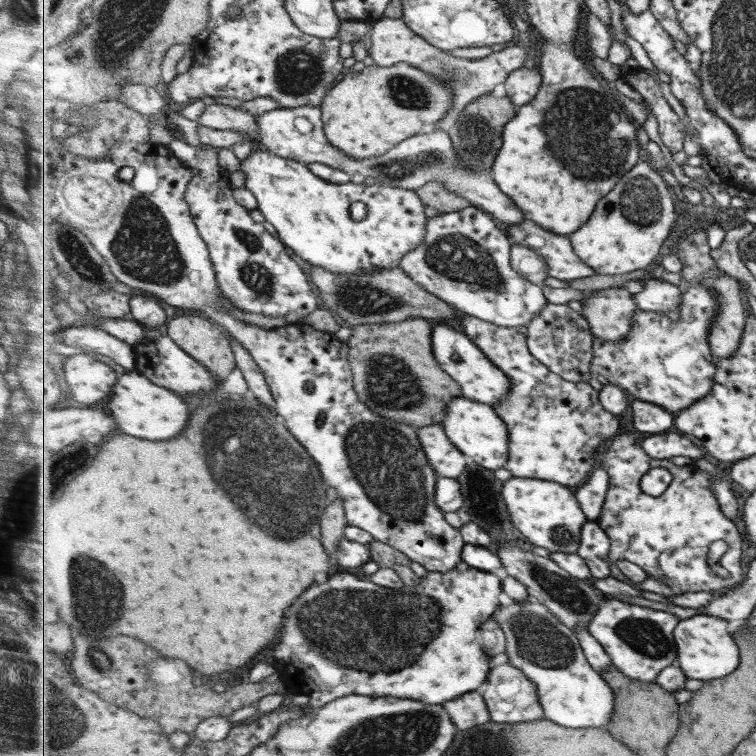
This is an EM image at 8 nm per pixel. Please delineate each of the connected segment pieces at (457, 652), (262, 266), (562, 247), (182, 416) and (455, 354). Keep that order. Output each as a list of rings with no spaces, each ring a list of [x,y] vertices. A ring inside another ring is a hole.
[[[464,560],[456,566],[455,569],[447,573],[432,572],[422,578],[422,582],[417,586],[404,585],[403,588],[393,589],[379,586],[373,581],[361,580],[344,569],[336,570],[333,573],[323,577],[329,578],[325,584],[311,586],[297,602],[287,610],[285,614],[285,630],[281,630],[281,638],[277,646],[273,646],[273,666],[281,674],[281,679],[288,684],[289,693],[297,692],[305,694],[309,698],[308,709],[318,709],[328,705],[331,701],[352,694],[365,696],[397,696],[397,698],[411,698],[411,700],[421,700],[425,704],[444,704],[460,697],[461,694],[472,693],[481,690],[488,682],[489,673],[497,661],[489,660],[489,656],[483,652],[481,644],[477,642],[477,632],[483,629],[485,622],[489,621],[501,606],[499,594],[503,592],[504,583],[499,576],[489,571],[479,570],[477,567],[467,564]]]
[[[185,139],[174,140],[169,148],[193,170],[197,175],[188,184],[185,198],[191,203],[192,215],[200,230],[200,235],[208,243],[208,250],[216,270],[216,277],[220,288],[238,308],[246,312],[264,314],[279,318],[282,316],[287,325],[301,323],[306,316],[317,310],[319,295],[312,284],[311,278],[303,272],[303,268],[287,254],[286,244],[280,239],[269,234],[263,224],[254,222],[249,216],[249,210],[239,206],[233,199],[233,188],[229,184],[229,175],[219,166],[215,146],[202,144],[203,149],[190,146]]]
[[[531,220],[516,225],[503,224],[503,226],[512,244],[528,246],[547,261],[549,276],[553,278],[571,282],[599,273],[576,253],[572,239],[568,235],[545,230]]]
[[[137,370],[119,375],[117,385],[113,386],[113,392],[107,407],[115,419],[121,432],[147,440],[169,440],[183,432],[183,428],[189,422],[193,404],[187,404],[176,392],[168,388],[153,384],[152,379],[147,378]]]
[[[445,322],[433,323],[432,341],[437,362],[461,385],[464,397],[491,406],[501,404],[505,402],[505,398],[509,398],[509,392],[513,390],[513,380],[463,330],[455,330]]]

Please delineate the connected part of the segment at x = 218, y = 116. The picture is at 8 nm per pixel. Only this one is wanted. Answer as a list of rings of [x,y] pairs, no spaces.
[[[215,102],[206,107],[199,124],[215,130],[238,130],[253,140],[259,138],[258,115]]]

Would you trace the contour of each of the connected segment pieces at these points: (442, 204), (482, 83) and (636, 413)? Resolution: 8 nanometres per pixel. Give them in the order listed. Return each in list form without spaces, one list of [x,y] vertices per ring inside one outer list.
[[[431,181],[421,189],[415,190],[415,193],[420,195],[421,202],[425,206],[432,207],[438,213],[460,211],[473,205],[468,198],[463,198],[459,194],[448,190],[439,181]]]
[[[384,17],[373,23],[371,29],[371,50],[370,57],[375,65],[390,67],[400,63],[409,63],[414,67],[421,68],[425,72],[431,72],[443,80],[447,80],[453,90],[454,105],[445,116],[443,122],[438,122],[433,128],[447,128],[447,120],[456,121],[459,119],[459,112],[463,112],[468,104],[476,98],[485,96],[495,90],[497,84],[505,84],[509,75],[514,70],[519,70],[527,64],[529,50],[525,46],[505,47],[500,52],[492,53],[482,59],[465,59],[453,56],[450,52],[440,50],[433,44],[424,40],[416,31],[409,28],[408,23],[403,19]]]
[[[638,399],[632,403],[634,428],[649,435],[665,433],[674,425],[674,414],[662,406],[647,403]]]

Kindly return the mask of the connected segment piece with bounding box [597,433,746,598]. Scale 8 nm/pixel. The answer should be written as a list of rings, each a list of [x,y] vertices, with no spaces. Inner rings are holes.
[[[617,433],[612,438],[607,450],[601,450],[597,454],[597,466],[604,468],[610,476],[610,487],[603,505],[603,514],[597,521],[601,529],[605,529],[610,545],[611,576],[623,581],[639,591],[655,592],[663,597],[675,596],[686,592],[715,592],[723,591],[723,588],[732,589],[743,582],[746,572],[739,570],[741,564],[735,566],[737,578],[725,579],[716,576],[707,564],[709,546],[717,540],[725,540],[735,550],[735,562],[743,556],[743,538],[739,534],[739,528],[735,526],[728,514],[721,510],[719,499],[715,490],[712,489],[712,478],[710,474],[697,469],[693,465],[676,466],[669,460],[657,460],[647,455],[642,441],[633,439],[631,433]],[[651,468],[665,468],[672,475],[672,481],[666,490],[658,497],[649,496],[641,490],[641,478]],[[619,560],[628,560],[637,564],[647,574],[647,579],[639,583],[632,582],[617,568]]]

